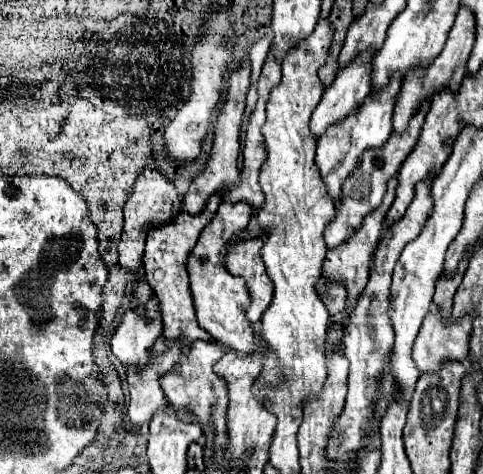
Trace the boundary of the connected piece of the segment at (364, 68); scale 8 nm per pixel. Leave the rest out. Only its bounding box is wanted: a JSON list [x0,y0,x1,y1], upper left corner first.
[312,53,372,139]

